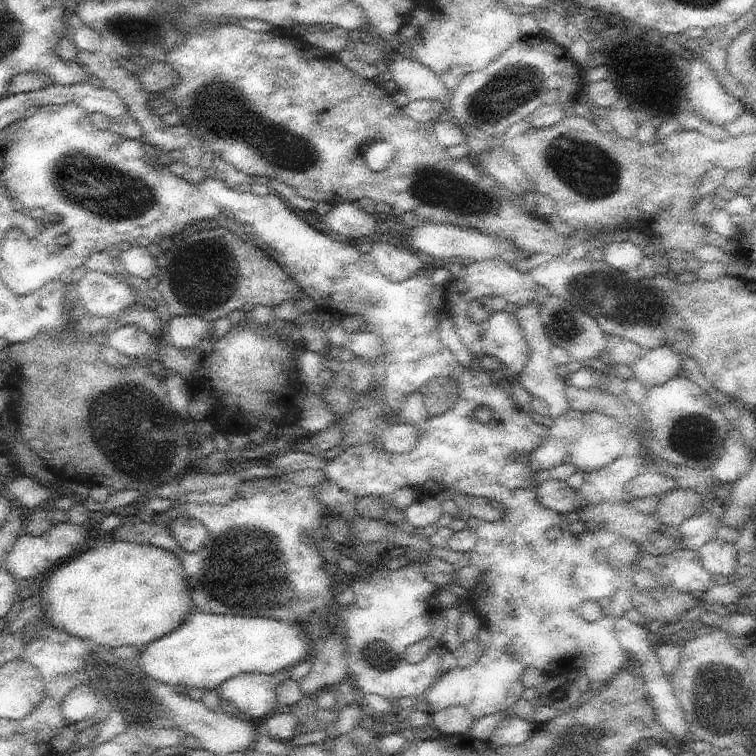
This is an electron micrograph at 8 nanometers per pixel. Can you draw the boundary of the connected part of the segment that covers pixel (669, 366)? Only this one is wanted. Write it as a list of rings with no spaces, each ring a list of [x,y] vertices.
[[[671,347],[649,350],[632,366],[634,380],[648,388],[662,386],[673,378],[685,375],[682,357]]]

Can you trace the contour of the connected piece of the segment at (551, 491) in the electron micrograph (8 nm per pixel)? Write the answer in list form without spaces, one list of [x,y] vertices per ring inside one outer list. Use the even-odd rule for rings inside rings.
[[[550,478],[538,486],[537,498],[540,498],[542,506],[568,516],[592,504],[585,497],[579,497],[580,494],[580,491],[570,488],[566,481]]]

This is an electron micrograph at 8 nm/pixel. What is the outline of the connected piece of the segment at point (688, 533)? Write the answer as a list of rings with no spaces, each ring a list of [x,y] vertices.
[[[702,511],[698,516],[691,516],[679,526],[680,542],[684,551],[699,551],[711,538],[716,537],[721,520],[715,514]]]

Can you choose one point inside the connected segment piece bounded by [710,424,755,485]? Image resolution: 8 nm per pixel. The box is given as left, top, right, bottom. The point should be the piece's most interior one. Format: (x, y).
(736, 460)

